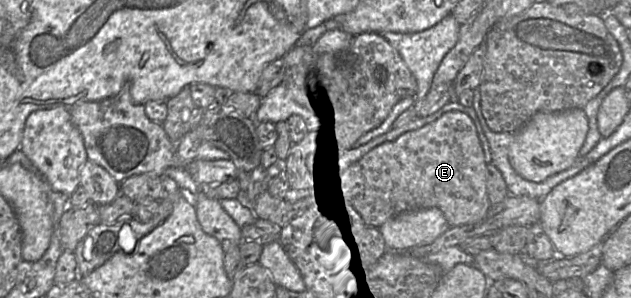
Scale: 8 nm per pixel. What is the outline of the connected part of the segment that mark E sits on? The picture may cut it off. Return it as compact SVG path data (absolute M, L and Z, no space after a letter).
M452 111L420 129L406 132L394 141L377 146L359 161L343 182L332 189L294 203L275 198L265 190L250 203L250 210L257 218L282 227L310 206L334 198L349 198L361 207L374 228L380 228L387 220L401 213L432 207L440 209L450 227L455 227L477 224L489 216L490 201L486 181L487 164L476 126L468 114Z

